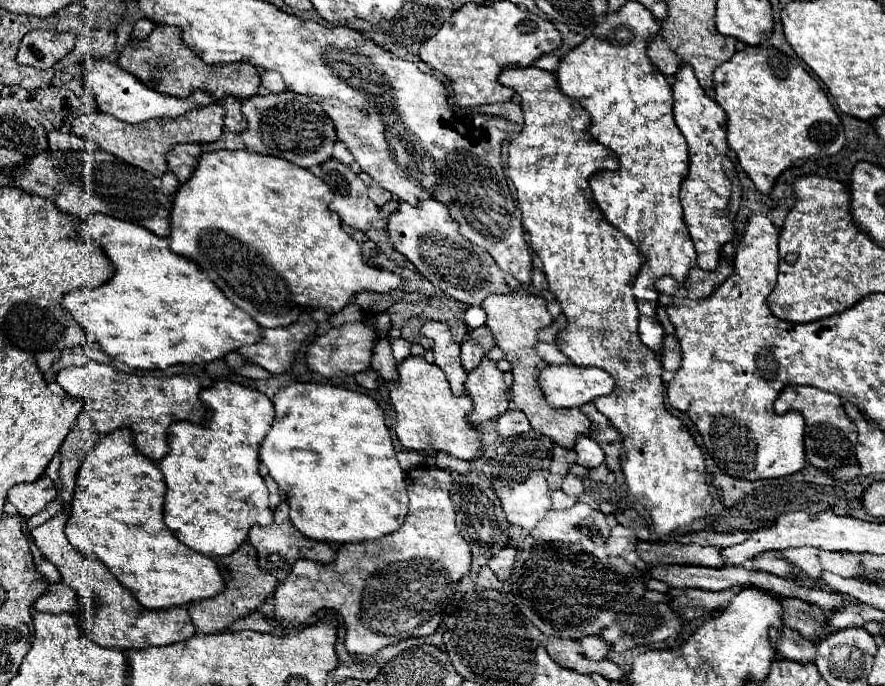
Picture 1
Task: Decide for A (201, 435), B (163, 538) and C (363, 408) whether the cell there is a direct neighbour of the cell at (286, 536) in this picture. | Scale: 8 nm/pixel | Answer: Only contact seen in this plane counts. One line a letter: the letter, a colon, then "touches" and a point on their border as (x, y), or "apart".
A: touches (261, 525)
B: apart
C: touches (302, 532)

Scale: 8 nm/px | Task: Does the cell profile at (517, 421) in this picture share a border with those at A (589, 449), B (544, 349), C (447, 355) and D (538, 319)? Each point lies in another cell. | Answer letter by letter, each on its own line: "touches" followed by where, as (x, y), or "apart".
A: apart
B: apart
C: apart
D: touches (524, 413)

